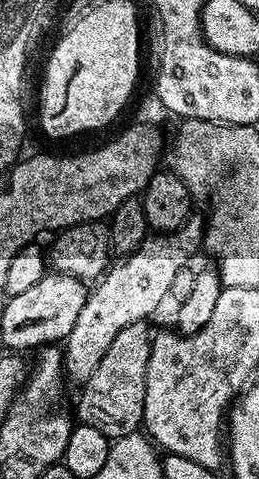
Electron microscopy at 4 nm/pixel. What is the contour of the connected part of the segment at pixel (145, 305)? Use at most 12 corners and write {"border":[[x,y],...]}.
{"border":[[204,217],[146,236],[90,289],[63,340],[87,381],[127,324],[152,319],[205,241]]}

